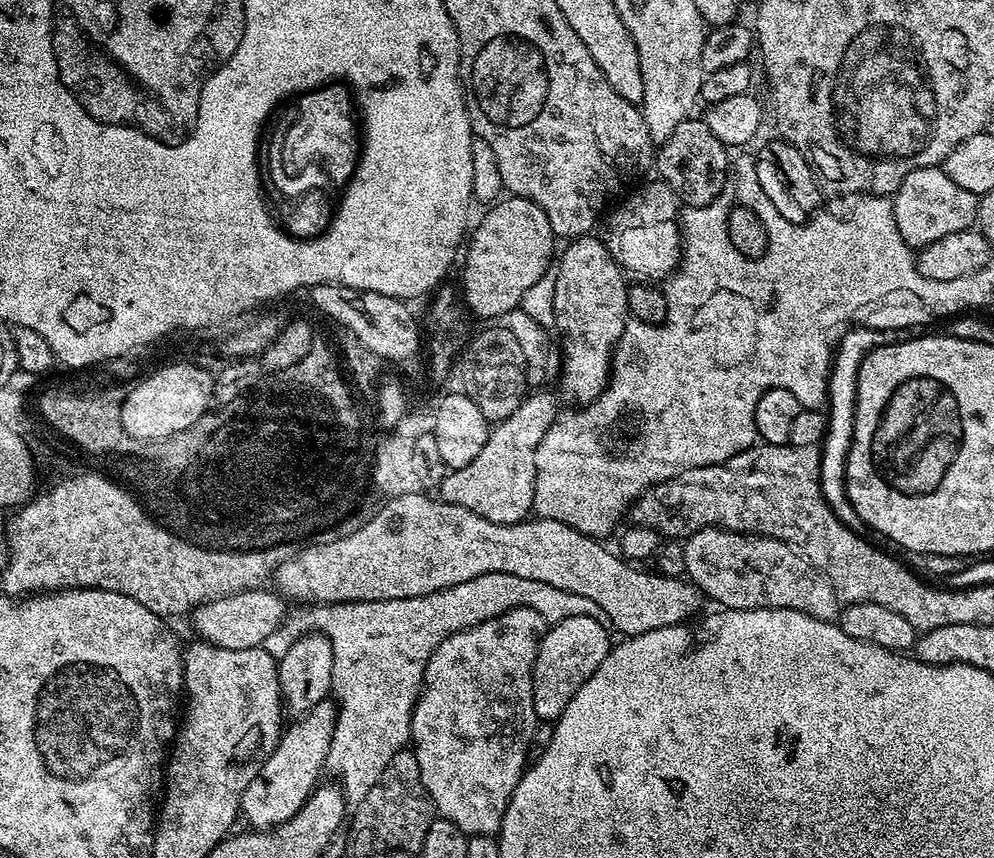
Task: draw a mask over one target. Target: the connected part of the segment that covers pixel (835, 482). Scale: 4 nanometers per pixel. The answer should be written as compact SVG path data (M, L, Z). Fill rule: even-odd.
M856 326L841 337L834 352L832 370L828 377L828 435L824 437L820 453L820 485L824 496L848 496L848 485L844 483L844 467L848 464L848 452L852 449L852 426L856 422L856 379L860 377L862 362L875 348L888 344L900 344L913 339L913 329L872 329Z

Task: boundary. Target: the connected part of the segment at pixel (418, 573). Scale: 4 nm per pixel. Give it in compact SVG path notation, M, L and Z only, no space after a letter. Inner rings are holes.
M404 490L399 494L393 495L391 498L385 499L385 504L373 514L372 520L365 522L361 528L353 530L349 536L340 536L337 540L332 540L329 544L316 544L320 542L312 542L301 550L297 556L292 556L289 560L281 559L274 569L274 584L275 591L279 592L281 596L294 602L319 602L322 604L343 604L345 602L359 602L361 600L401 600L402 598L414 598L415 596L429 596L432 592L437 592L443 588L453 588L462 582L470 582L479 576L486 574L494 574L495 572L505 572L511 576L518 578L526 578L527 580L537 580L543 584L549 584L551 588L557 588L563 592L569 592L571 596L580 597L581 601L592 604L597 604L598 607L604 611L603 619L607 621L613 629L624 632L625 637L637 636L638 634L646 634L650 630L658 630L659 628L672 628L676 624L682 624L691 621L691 616L699 610L703 604L706 604L706 597L700 591L698 585L693 584L687 578L678 576L665 576L659 571L651 570L652 572L643 572L643 567L633 566L629 561L621 558L615 551L611 552L608 548L603 548L601 541L594 536L587 536L578 530L574 530L568 524L563 524L557 520L546 520L543 518L529 518L518 524L495 524L486 518L482 518L478 514L474 514L470 510L466 510L457 504L445 504L439 498L431 500L428 496L423 496L420 492L409 492Z

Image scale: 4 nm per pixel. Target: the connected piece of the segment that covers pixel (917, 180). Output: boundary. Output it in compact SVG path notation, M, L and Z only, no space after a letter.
M943 167L916 168L900 183L894 194L892 209L898 230L909 248L919 250L946 234L967 232L978 220L978 197L962 190L944 173Z

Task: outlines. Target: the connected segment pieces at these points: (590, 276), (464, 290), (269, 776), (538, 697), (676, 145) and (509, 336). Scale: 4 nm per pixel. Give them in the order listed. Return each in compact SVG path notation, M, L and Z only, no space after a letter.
M599 235L577 236L569 244L572 245L560 256L560 265L556 264L554 268L556 281L552 287L552 315L555 327L560 327L561 334L565 336L564 377L560 380L560 388L570 399L577 400L577 405L583 406L598 399L608 387L610 353L620 341L628 316L628 284L625 273Z
M509 195L507 199L501 199L487 209L489 212L477 222L476 229L473 232L471 229L466 240L466 247L462 252L464 269L460 272L458 292L462 297L463 307L465 304L474 315L488 320L484 322L495 321L492 320L495 316L504 318L509 312L519 309L523 305L526 290L530 290L530 286L534 286L534 282L538 282L538 278L547 275L552 264L552 261L550 262L552 248L556 243L549 218L546 217L545 211L540 206L521 196Z
M331 699L318 702L299 717L297 724L283 729L276 749L260 765L260 770L242 794L240 811L253 829L267 830L286 822L306 803L321 783L320 771L325 771L332 735L336 729L338 708Z
M587 614L571 616L555 621L544 633L536 660L532 663L532 693L537 721L559 720L566 706L570 706L570 698L574 698L574 694L582 690L590 674L594 674L594 670L598 670L598 666L602 666L602 662L608 657L614 640L608 637L609 629L597 620Z
M689 118L681 122L674 129L674 134L670 134L670 138L666 138L666 142L655 149L654 168L655 171L660 171L659 179L672 188L677 201L688 206L704 207L719 195L724 184L730 180L730 156L728 160L728 152L729 149L717 138L714 130L710 130L706 121L702 118Z
M496 326L485 327L488 328L485 332L478 333L468 345L463 345L458 356L459 387L464 395L471 398L474 406L482 410L489 422L499 422L514 414L514 410L518 410L518 406L525 400L528 380L521 347L514 334L505 326L492 327Z

